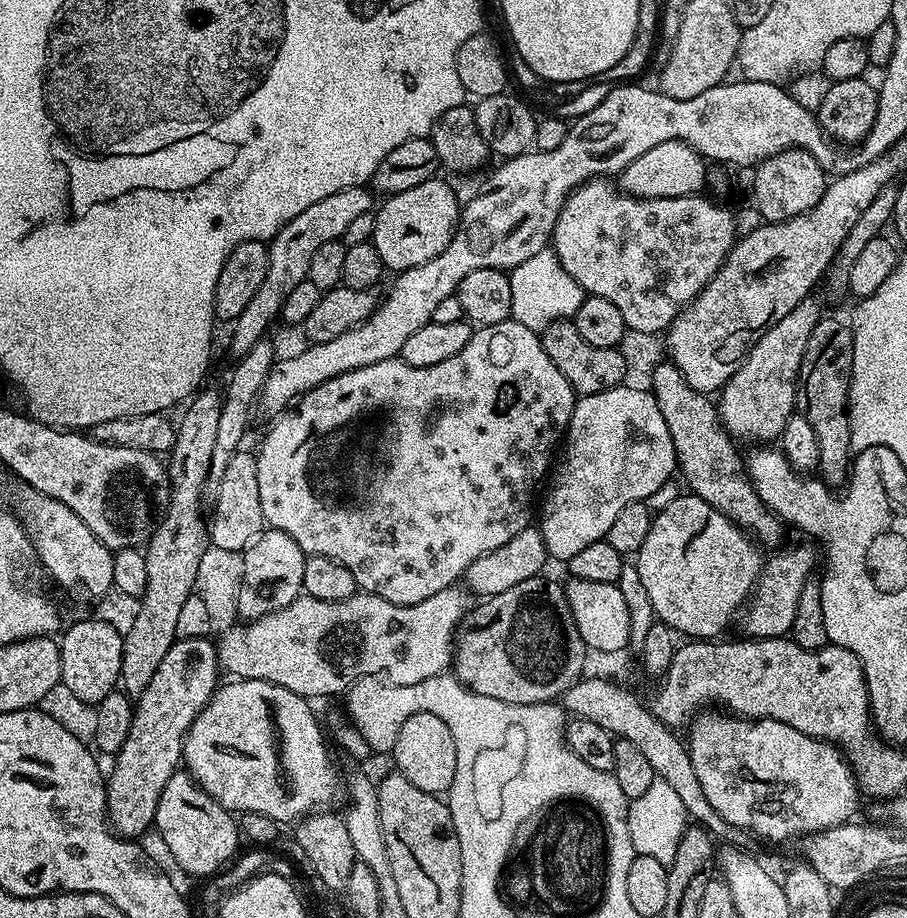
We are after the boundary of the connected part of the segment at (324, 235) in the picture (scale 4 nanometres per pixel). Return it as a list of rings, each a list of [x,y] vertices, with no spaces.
[[[367,187],[347,188],[338,194],[330,194],[330,198],[322,198],[322,202],[314,202],[314,206],[306,206],[298,218],[284,225],[268,244],[268,269],[262,286],[250,298],[246,310],[231,325],[232,328],[232,352],[233,357],[240,357],[254,346],[254,342],[265,339],[268,326],[277,323],[282,302],[286,302],[286,294],[294,290],[298,282],[308,278],[310,270],[310,258],[314,258],[314,250],[322,246],[322,242],[330,242],[343,237],[346,226],[358,218],[358,214],[372,212],[373,193]]]

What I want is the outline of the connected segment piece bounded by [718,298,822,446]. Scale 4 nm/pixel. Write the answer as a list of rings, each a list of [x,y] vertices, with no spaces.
[[[812,298],[802,301],[786,314],[786,318],[764,331],[740,361],[736,373],[720,389],[719,419],[733,441],[756,444],[752,446],[767,445],[779,438],[789,416],[797,411],[796,381],[800,378],[802,358],[814,326],[822,318],[814,301]]]

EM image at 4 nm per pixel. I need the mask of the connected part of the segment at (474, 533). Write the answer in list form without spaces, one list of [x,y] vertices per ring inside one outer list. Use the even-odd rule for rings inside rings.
[[[511,318],[477,327],[470,342],[466,342],[466,346],[462,346],[454,358],[446,358],[446,362],[438,362],[438,366],[410,366],[405,360],[393,358],[352,368],[349,372],[322,382],[317,388],[311,388],[295,401],[291,410],[273,419],[276,421],[265,434],[256,456],[258,502],[262,506],[265,525],[290,534],[290,538],[294,538],[294,542],[298,542],[308,556],[330,558],[350,570],[361,592],[371,592],[395,604],[422,602],[453,587],[471,563],[504,546],[510,538],[533,523],[532,499],[536,496],[536,487],[553,467],[554,457],[565,439],[577,399],[570,382],[562,376],[562,370],[550,362],[550,354],[546,354],[539,335]]]

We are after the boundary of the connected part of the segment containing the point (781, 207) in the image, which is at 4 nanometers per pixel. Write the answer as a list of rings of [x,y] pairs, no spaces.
[[[792,148],[788,152],[779,152],[776,156],[771,156],[769,160],[763,160],[755,165],[752,176],[752,200],[756,203],[756,208],[760,211],[760,220],[769,224],[781,224],[784,220],[794,218],[798,214],[806,214],[824,197],[826,187],[826,173],[822,166],[808,152],[800,148]]]

